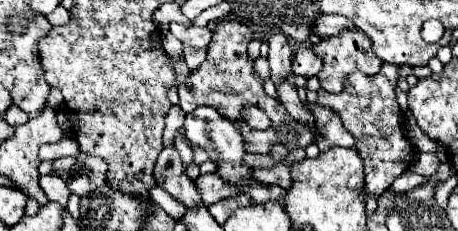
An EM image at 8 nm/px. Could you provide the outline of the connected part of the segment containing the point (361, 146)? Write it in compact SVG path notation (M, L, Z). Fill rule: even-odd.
M384 63L380 73L376 75L364 75L360 71L350 73L340 93L328 93L324 89L318 91L318 103L332 109L342 119L344 129L350 131L356 139L356 151L364 159L364 193L376 199L392 185L394 179L398 179L404 171L410 169L414 155L414 147L406 135L404 117L394 93L396 81L398 67Z

